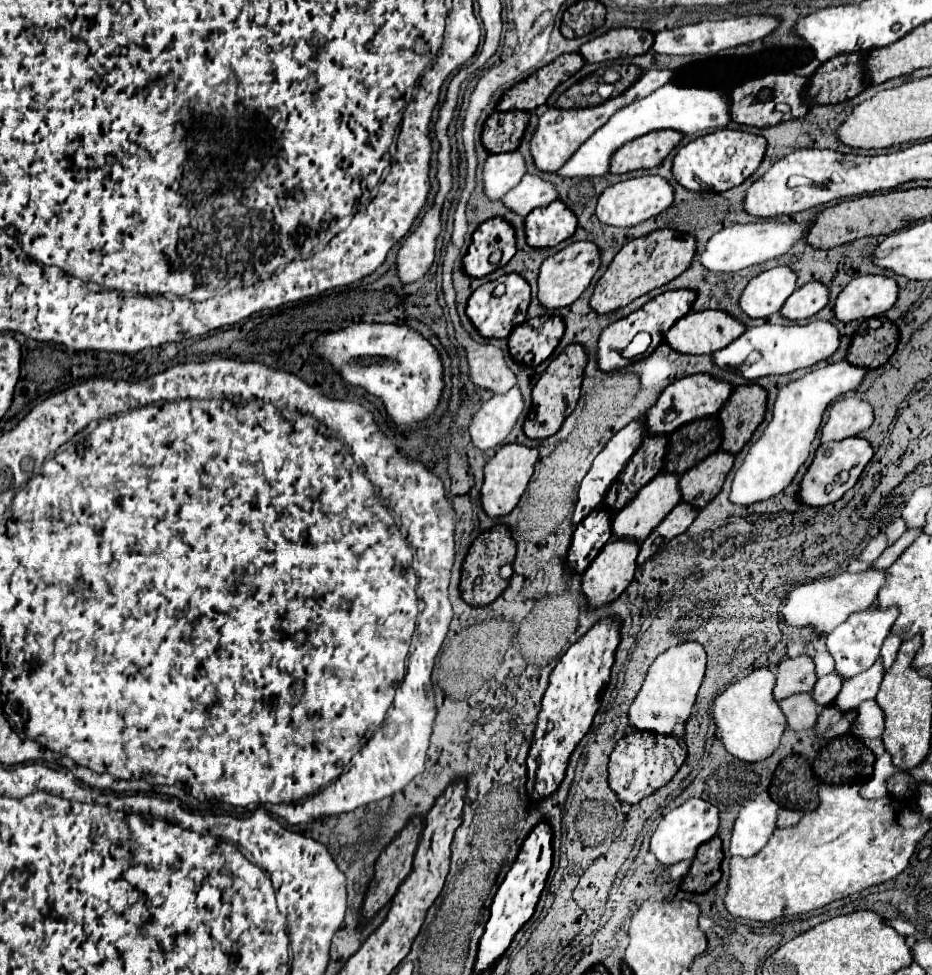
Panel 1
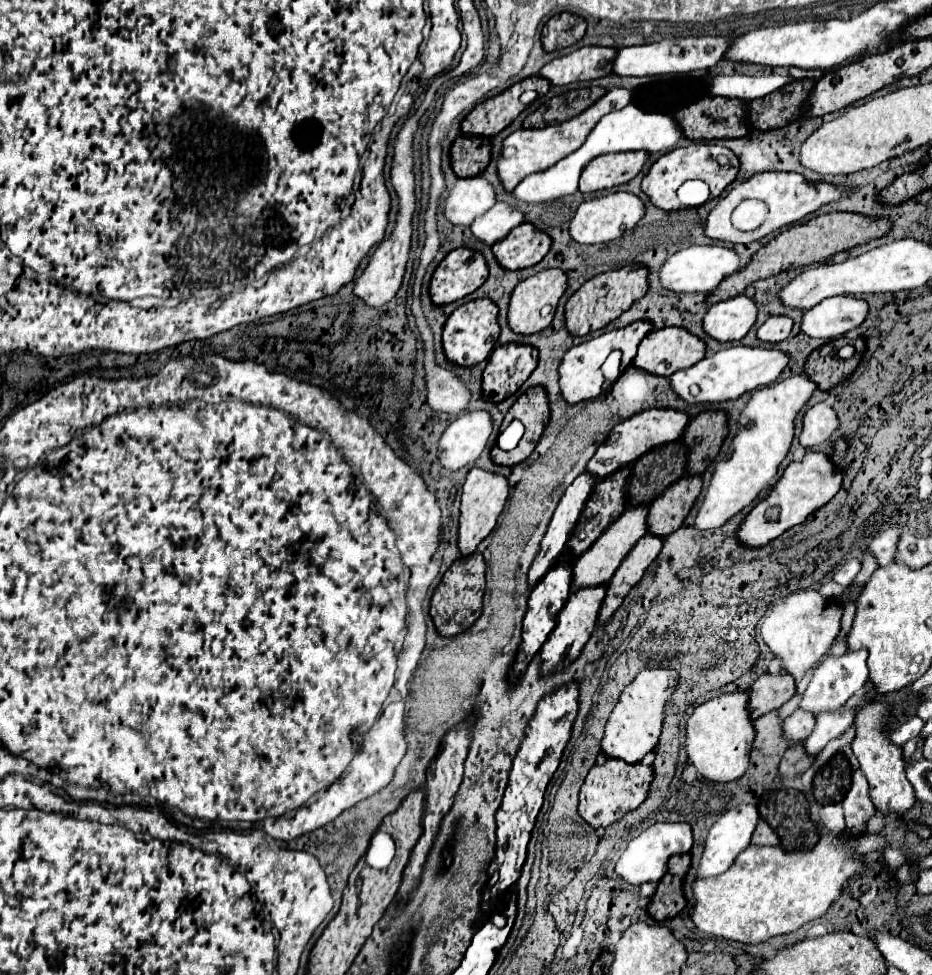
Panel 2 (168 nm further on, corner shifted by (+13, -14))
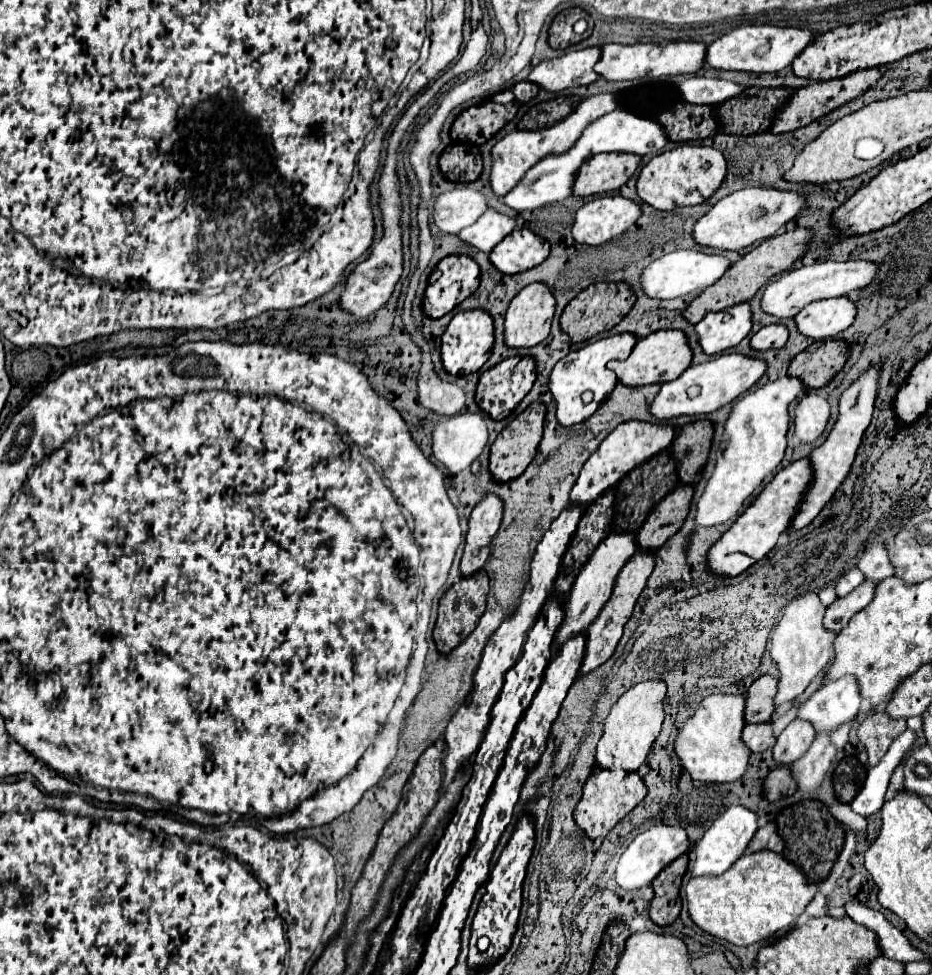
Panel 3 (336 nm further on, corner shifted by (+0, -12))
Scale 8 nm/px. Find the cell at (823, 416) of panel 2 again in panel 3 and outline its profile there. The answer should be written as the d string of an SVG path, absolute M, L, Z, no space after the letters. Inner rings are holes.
M808 394L800 400L796 408L796 426L794 432L802 442L814 442L822 436L830 420L830 404L826 398Z

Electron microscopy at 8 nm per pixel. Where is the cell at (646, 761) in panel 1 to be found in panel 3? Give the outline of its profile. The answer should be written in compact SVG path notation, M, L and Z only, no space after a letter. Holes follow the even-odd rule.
M594 770L592 776L584 784L582 800L574 810L576 824L586 832L588 838L604 838L634 806L638 806L646 798L646 784L638 772L624 770Z

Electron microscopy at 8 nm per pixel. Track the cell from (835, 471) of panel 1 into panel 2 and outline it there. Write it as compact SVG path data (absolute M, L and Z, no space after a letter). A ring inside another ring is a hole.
M807 452L803 460L791 462L783 476L773 484L771 492L757 502L751 512L745 516L745 520L737 528L737 540L743 548L761 548L767 542L781 536L785 530L801 524L809 514L819 510L823 504L827 504L837 490L841 488L843 472L833 466L827 454L821 452Z

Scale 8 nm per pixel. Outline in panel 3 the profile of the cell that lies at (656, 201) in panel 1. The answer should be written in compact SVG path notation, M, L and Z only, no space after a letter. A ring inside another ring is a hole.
M620 194L602 196L584 204L576 212L572 236L580 244L598 246L620 236L642 216L638 202Z

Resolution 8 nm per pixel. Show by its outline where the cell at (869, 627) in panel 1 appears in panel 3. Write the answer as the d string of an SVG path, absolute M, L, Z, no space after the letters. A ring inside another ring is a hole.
M854 676L824 682L802 706L798 718L814 724L816 732L832 732L860 710L860 686Z

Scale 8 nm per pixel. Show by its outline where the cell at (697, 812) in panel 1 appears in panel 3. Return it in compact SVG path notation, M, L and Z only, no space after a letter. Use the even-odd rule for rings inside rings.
M654 826L634 838L634 842L624 850L620 862L616 866L616 882L624 890L638 890L642 886L650 886L652 880L680 854L686 854L690 848L690 838L684 826Z

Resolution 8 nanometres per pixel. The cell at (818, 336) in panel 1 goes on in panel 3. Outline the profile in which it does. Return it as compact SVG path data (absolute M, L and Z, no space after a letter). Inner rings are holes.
M734 352L716 356L710 362L690 366L676 380L664 382L656 400L650 406L650 412L658 420L668 420L668 418L674 418L680 414L694 416L694 414L714 412L714 410L722 408L724 404L734 402L742 392L750 390L766 372L768 372L768 364L764 358L750 358L750 356L734 354Z

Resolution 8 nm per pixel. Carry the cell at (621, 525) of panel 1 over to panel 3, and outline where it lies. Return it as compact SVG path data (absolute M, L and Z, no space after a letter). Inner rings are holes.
M618 532L618 534L610 534L602 544L598 544L598 548L594 550L594 554L590 556L590 560L584 564L584 568L580 570L576 582L572 584L570 590L570 598L566 602L566 618L562 622L562 626L558 628L558 634L554 636L554 648L558 648L564 640L568 640L574 634L586 632L590 622L594 622L594 618L598 616L598 612L602 610L602 606L608 602L610 594L612 594L612 586L616 582L616 576L620 574L620 570L624 568L624 564L634 556L634 552L638 550L638 542L636 542L636 532Z

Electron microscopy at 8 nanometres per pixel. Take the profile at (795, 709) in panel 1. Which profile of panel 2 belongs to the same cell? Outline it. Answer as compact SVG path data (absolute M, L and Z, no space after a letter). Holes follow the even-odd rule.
M769 712L753 720L753 728L755 728L753 748L761 750L763 754L781 754L789 748L789 742L781 738L781 720L777 718L777 712Z

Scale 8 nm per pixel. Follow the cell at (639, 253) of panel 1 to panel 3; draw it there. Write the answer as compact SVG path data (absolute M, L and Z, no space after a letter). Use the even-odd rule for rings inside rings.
M596 282L582 290L574 300L570 300L560 318L560 326L572 338L572 342L584 342L596 334L612 330L632 310L634 302L636 294L626 282Z

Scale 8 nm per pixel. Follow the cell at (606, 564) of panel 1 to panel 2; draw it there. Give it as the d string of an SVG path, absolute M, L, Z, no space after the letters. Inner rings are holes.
M597 586L597 588L583 588L575 594L569 596L569 600L565 602L565 606L561 608L559 612L559 620L557 620L557 626L555 630L549 634L547 642L543 644L539 656L541 656L541 672L557 672L557 666L563 652L569 650L569 658L565 660L565 664L571 664L573 660L579 658L583 646L587 644L595 624L597 624L597 614L599 614L599 608L601 608L601 602L605 598L605 590L607 586Z

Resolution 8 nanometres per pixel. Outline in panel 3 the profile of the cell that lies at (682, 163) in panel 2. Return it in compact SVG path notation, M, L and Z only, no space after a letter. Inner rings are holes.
M680 144L672 150L654 156L642 168L636 188L638 196L646 204L658 210L674 210L680 206L696 206L706 202L724 184L726 174L728 174L728 162L720 150L710 146Z

